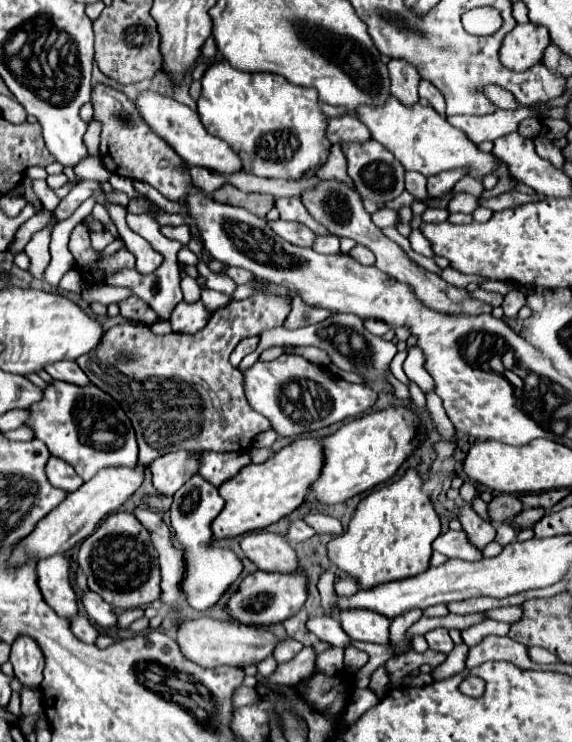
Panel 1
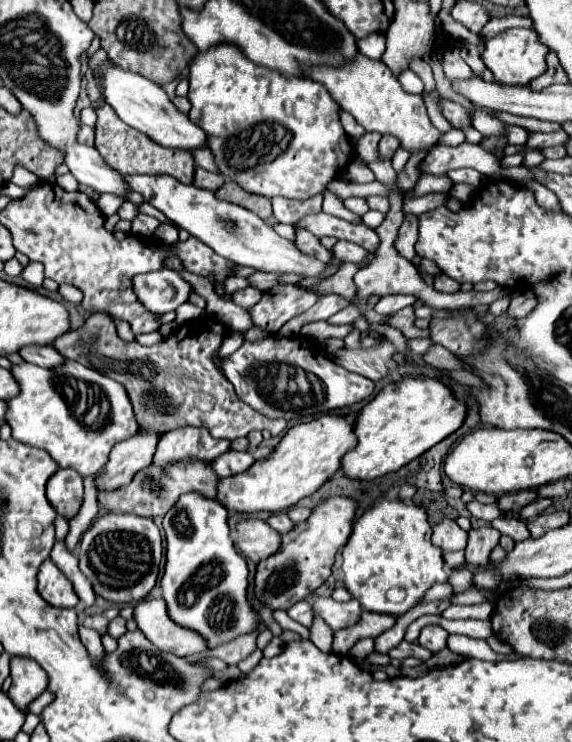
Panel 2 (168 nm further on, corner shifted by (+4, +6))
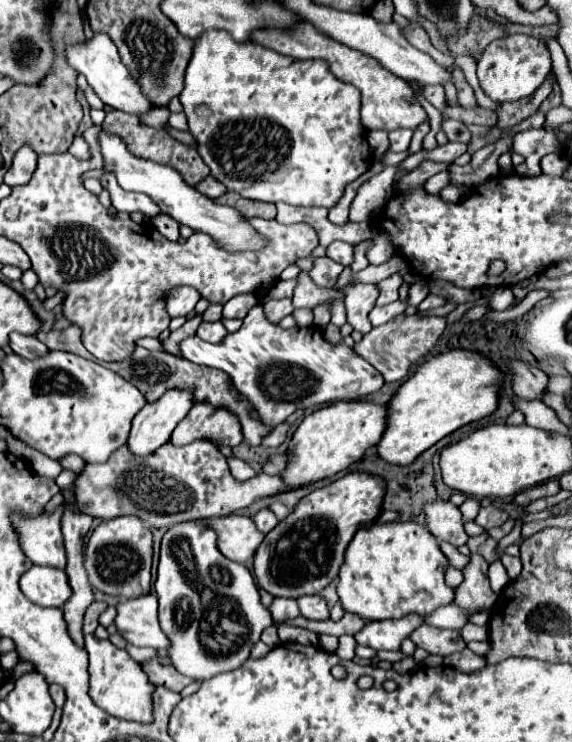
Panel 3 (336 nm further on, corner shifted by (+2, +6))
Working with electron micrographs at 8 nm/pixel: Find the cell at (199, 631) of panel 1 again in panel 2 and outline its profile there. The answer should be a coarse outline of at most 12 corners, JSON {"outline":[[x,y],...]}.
{"outline":[[164,599],[140,601],[138,629],[178,657],[206,653],[208,643],[168,617]]}

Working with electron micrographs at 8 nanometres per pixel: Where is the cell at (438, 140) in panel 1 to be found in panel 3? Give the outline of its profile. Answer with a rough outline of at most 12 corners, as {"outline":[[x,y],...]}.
{"outline":[[308,23],[256,29],[250,41],[324,59],[362,93],[366,129],[428,119],[410,85]]}

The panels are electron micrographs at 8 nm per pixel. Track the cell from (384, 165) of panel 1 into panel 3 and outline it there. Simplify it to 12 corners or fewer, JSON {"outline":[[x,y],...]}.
{"outline":[[412,129],[390,133],[390,151],[408,151]]}

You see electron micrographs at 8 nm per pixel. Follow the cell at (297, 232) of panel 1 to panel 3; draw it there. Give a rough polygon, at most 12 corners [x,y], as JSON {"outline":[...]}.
{"outline":[[314,259],[310,271],[318,287],[334,289],[344,267],[332,259]]}

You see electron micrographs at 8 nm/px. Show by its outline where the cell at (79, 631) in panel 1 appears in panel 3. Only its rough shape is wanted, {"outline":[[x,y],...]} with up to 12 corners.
{"outline":[[86,635],[90,697],[150,723],[154,683],[124,649]]}

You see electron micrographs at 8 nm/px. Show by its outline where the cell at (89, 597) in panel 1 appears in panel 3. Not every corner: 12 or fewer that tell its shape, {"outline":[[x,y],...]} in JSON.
{"outline":[[62,505],[10,515],[32,563],[66,569]]}

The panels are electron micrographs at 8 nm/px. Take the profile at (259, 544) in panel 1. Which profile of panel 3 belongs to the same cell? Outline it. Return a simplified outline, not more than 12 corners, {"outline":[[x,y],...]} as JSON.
{"outline":[[250,517],[208,519],[230,561],[252,561],[264,539]]}

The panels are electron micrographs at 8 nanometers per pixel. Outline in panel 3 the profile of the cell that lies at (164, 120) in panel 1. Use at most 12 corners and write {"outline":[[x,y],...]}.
{"outline":[[106,33],[66,45],[66,61],[108,107],[152,107]]}

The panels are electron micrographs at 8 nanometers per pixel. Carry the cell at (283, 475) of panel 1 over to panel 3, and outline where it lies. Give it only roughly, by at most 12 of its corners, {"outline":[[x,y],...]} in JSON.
{"outline":[[336,401],[304,417],[282,473],[290,489],[360,461],[388,405]]}

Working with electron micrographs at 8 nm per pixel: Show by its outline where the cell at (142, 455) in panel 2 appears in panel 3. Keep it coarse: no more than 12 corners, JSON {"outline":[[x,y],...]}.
{"outline":[[188,389],[146,403],[128,447],[150,455],[170,441],[194,405]]}

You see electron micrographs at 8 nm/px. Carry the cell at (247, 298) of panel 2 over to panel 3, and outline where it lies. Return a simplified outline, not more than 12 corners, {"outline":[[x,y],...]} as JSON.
{"outline":[[262,305],[224,341],[182,341],[226,371],[272,427],[296,409],[362,399],[382,375],[316,325]]}

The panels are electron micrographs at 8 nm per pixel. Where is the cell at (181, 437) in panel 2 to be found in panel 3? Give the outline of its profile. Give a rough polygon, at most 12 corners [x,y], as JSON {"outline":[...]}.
{"outline":[[194,403],[172,443],[216,439],[236,447],[244,435],[236,413]]}

